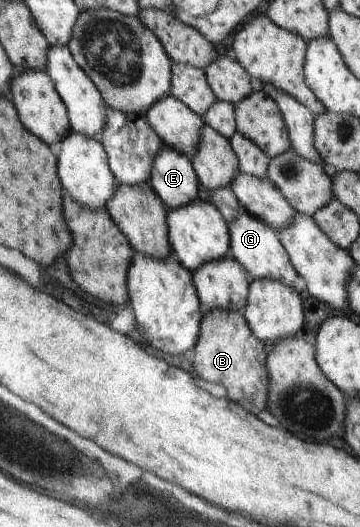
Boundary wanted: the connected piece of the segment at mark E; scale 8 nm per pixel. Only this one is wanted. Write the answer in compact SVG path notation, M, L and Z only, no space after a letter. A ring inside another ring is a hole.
M163 145L155 155L149 184L167 209L186 205L198 197L198 177L188 156Z

